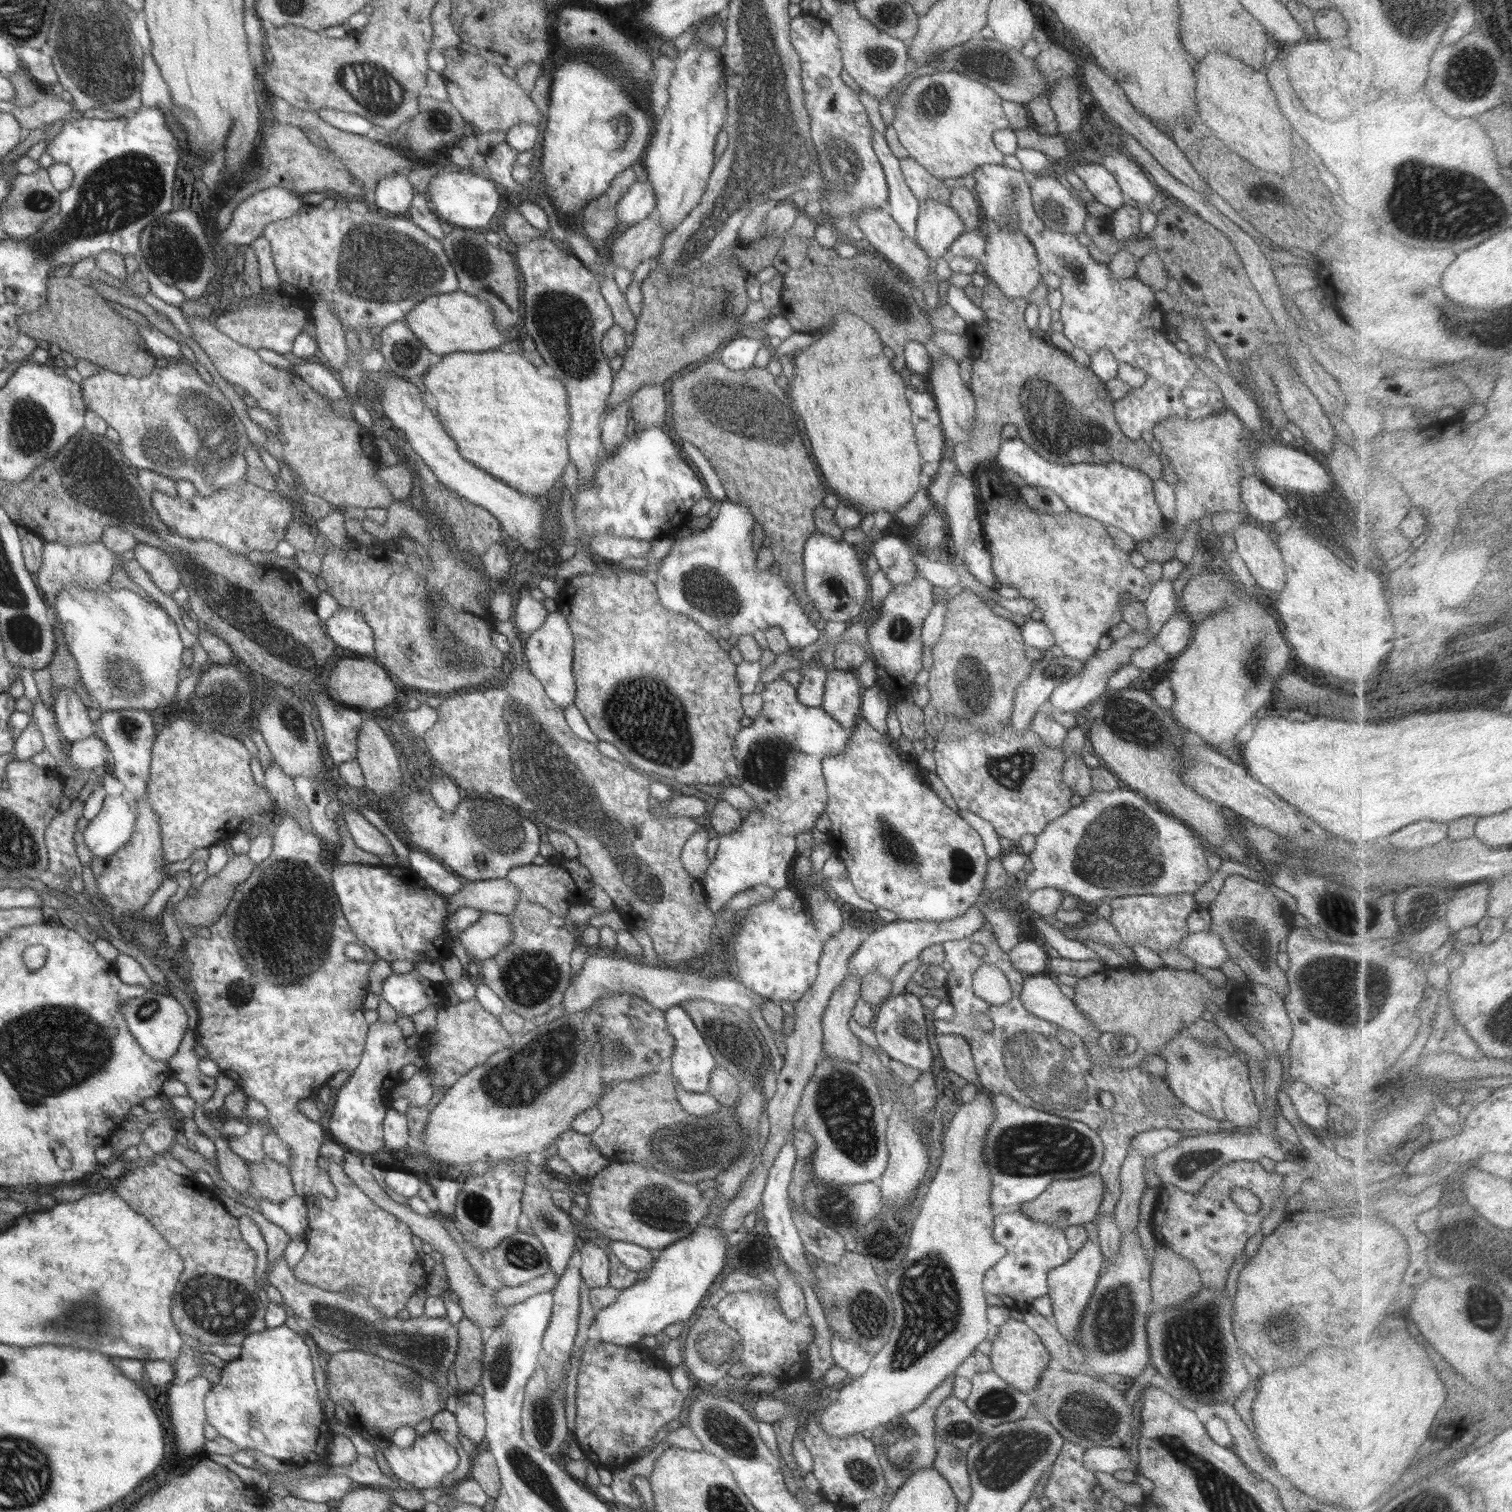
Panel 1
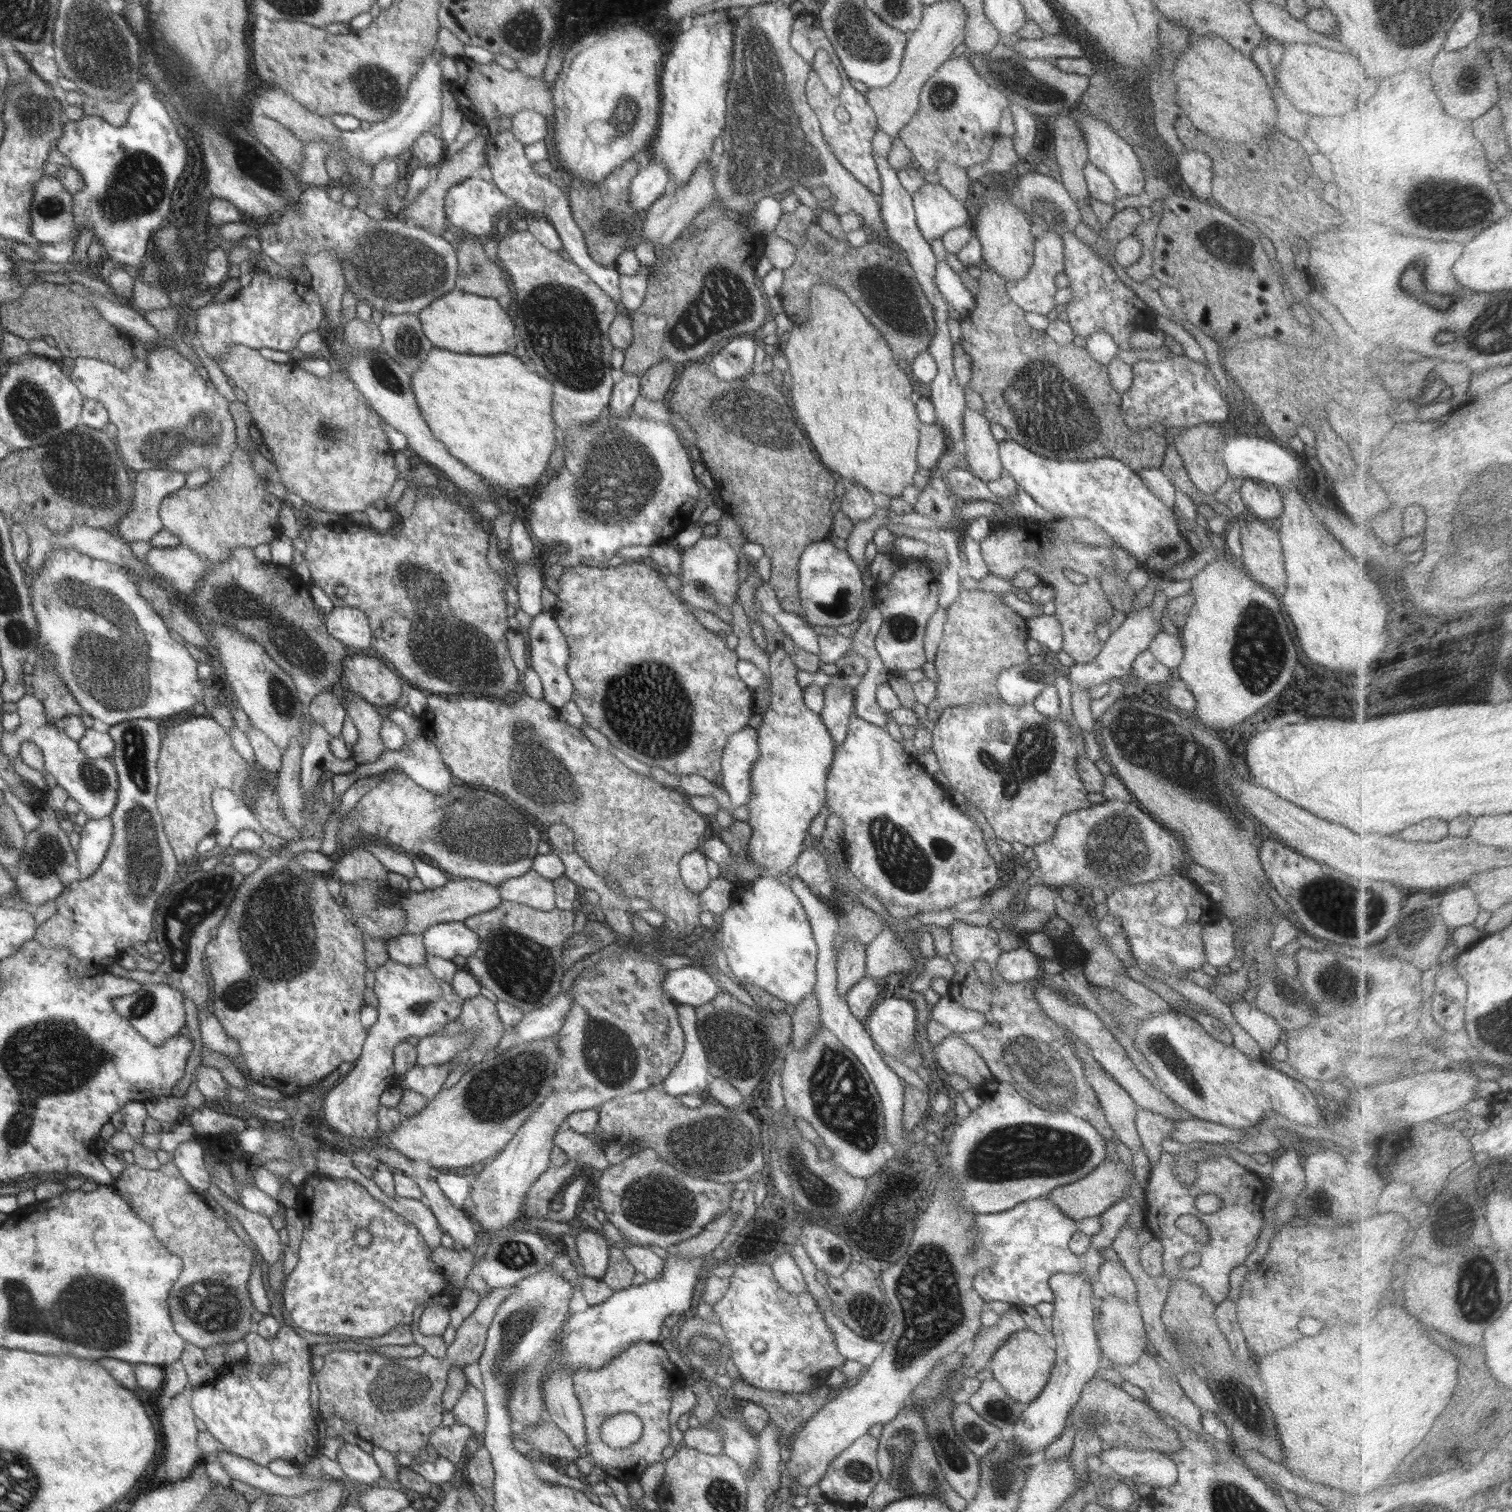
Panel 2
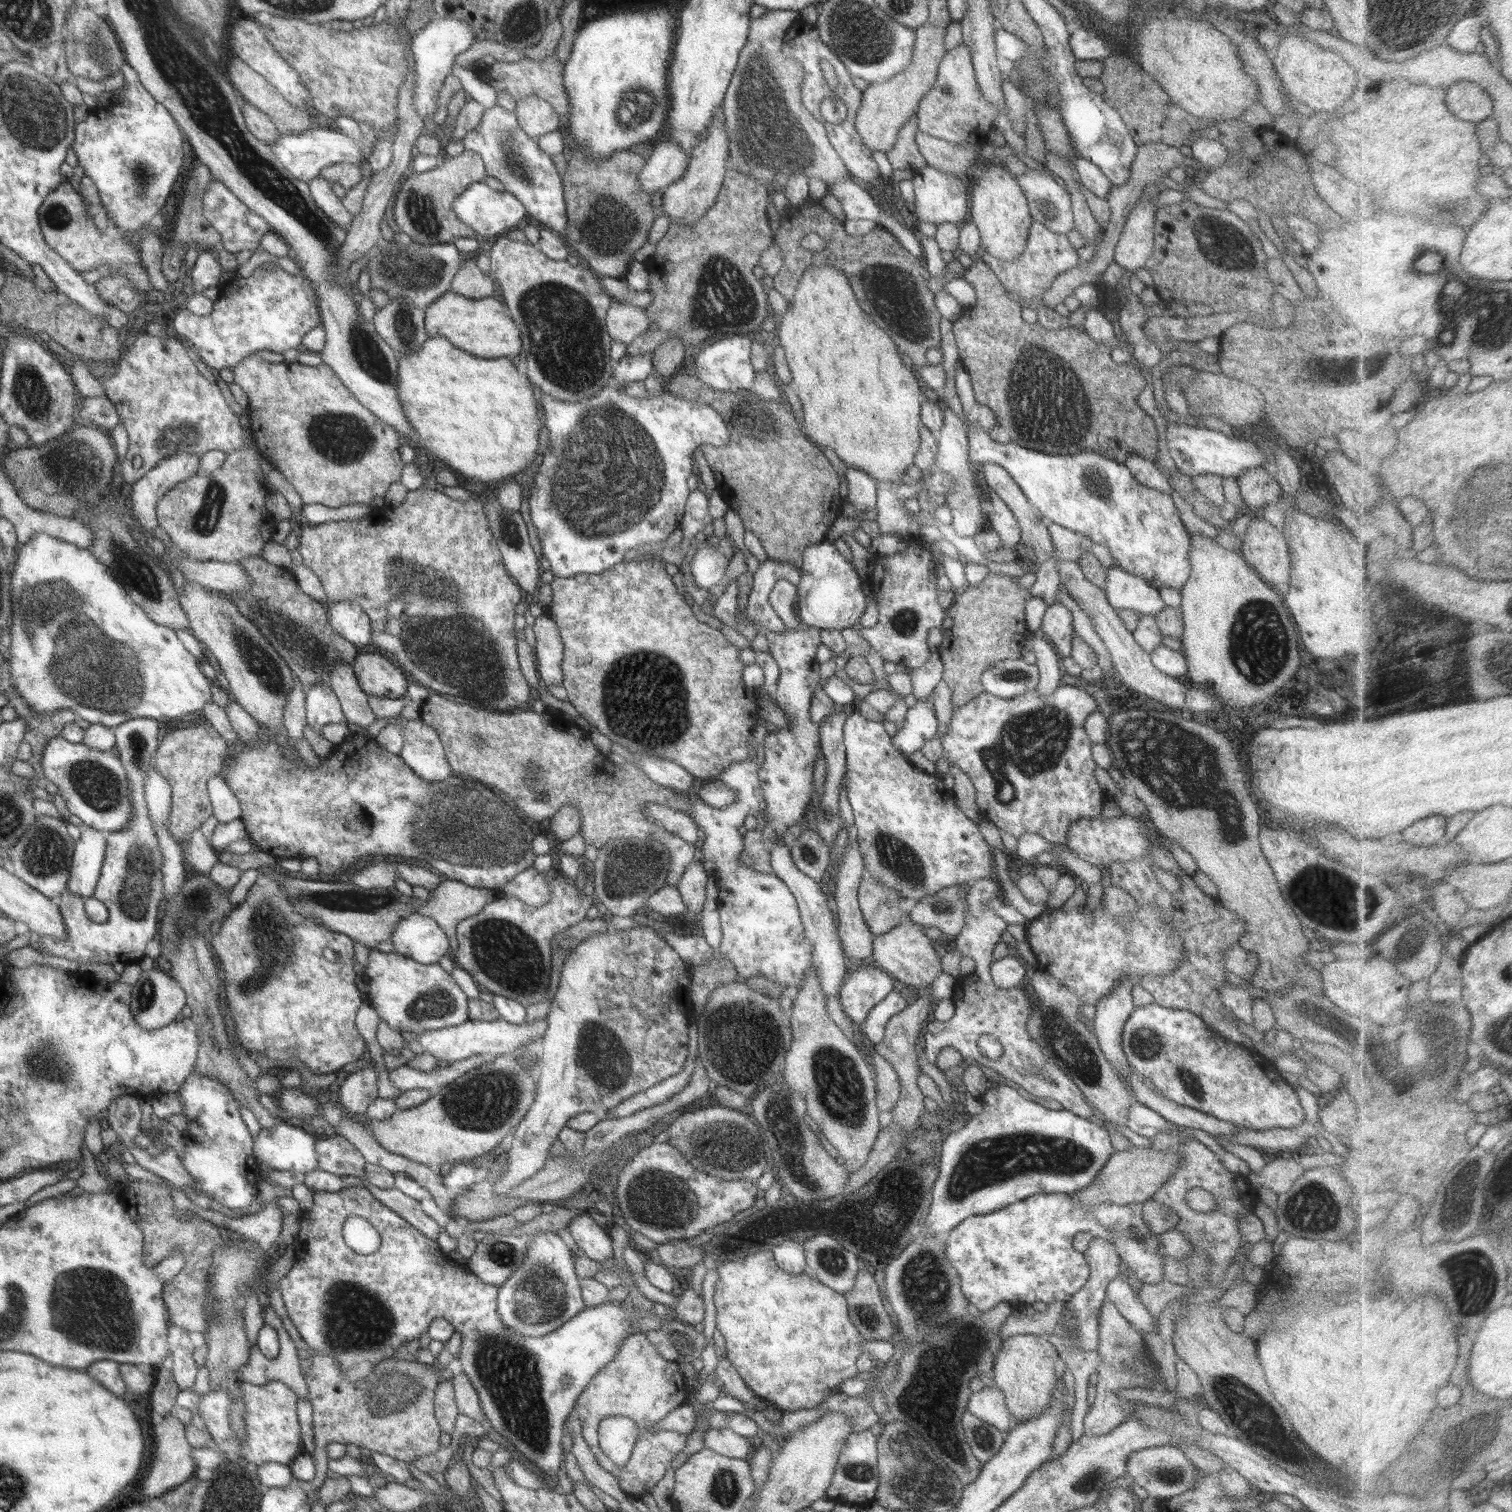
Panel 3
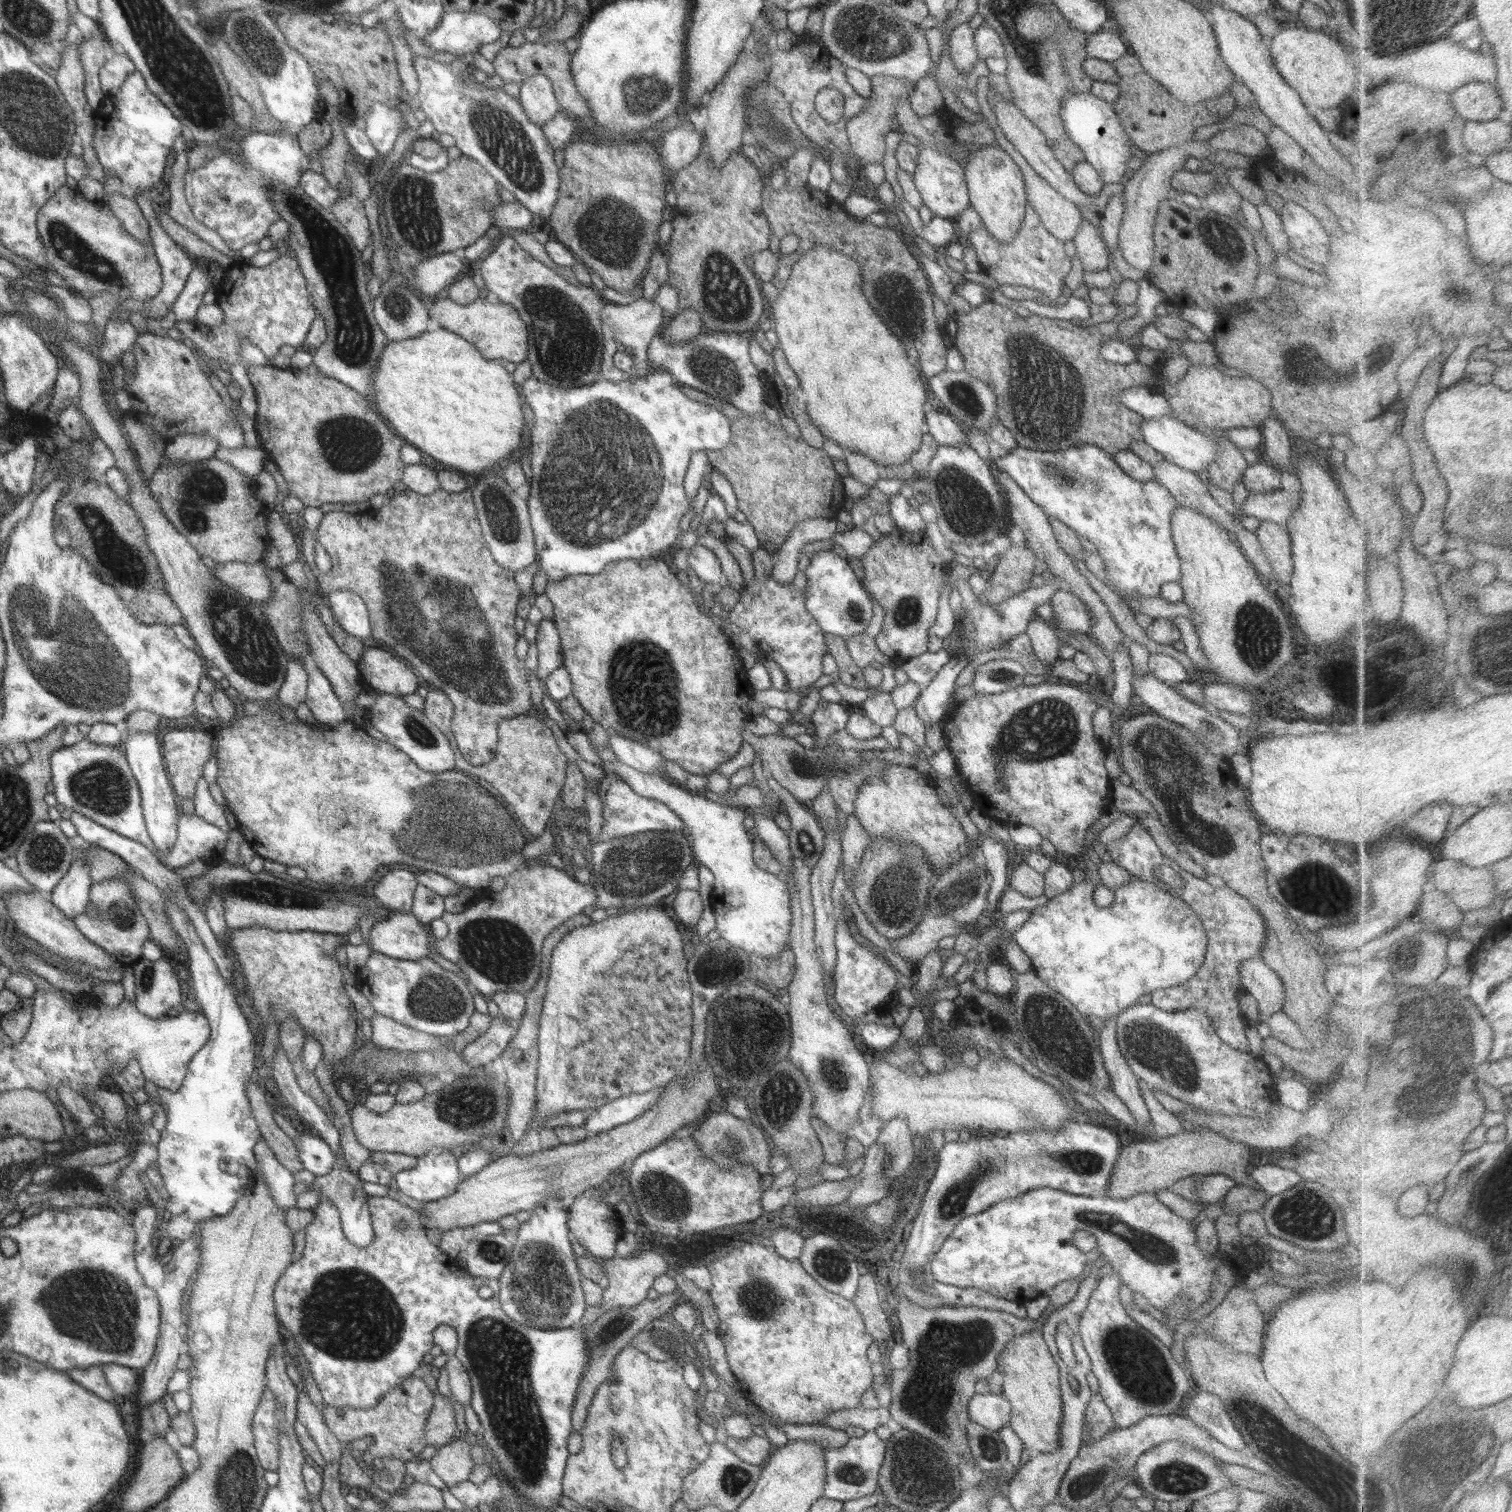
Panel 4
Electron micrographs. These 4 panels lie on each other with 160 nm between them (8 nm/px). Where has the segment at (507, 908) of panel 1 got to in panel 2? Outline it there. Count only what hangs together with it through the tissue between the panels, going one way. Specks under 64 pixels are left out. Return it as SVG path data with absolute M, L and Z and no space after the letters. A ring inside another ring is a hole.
M452 878L435 890L424 890L424 892L398 891L390 886L382 890L382 903L390 903L393 899L395 905L400 905L407 914L405 932L408 934L421 935L430 926L462 922L468 917L494 910L501 904L501 892L498 887L486 885L474 879Z

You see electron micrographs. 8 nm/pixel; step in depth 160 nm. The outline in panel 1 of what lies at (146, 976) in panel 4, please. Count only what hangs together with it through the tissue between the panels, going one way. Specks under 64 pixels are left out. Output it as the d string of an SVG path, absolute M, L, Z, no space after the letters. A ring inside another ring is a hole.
M152 990L140 998L125 1000L121 1005L121 1011L125 1014L129 1030L150 1058L164 1062L172 1060L188 1030L188 1016L175 997L164 996L163 991Z

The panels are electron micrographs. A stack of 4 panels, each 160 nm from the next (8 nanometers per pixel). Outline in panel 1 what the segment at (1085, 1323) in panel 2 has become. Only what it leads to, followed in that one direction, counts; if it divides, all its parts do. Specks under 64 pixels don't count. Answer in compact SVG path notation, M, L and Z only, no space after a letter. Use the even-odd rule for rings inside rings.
M1088 1240L1074 1258L1064 1266L1053 1269L1047 1278L1049 1292L1047 1296L1053 1307L1053 1319L1056 1328L1065 1336L1072 1350L1077 1350L1077 1328L1080 1318L1084 1314L1084 1308L1088 1306L1092 1292L1098 1284L1098 1278L1104 1270L1105 1262L1102 1250L1097 1244Z

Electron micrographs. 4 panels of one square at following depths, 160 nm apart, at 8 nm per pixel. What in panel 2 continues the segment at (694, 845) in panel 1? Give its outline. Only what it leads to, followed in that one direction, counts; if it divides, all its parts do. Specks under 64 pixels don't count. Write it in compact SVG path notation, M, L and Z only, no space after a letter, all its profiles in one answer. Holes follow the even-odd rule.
M700 848L683 855L679 862L679 873L684 886L694 894L702 893L711 882L707 868L707 856Z

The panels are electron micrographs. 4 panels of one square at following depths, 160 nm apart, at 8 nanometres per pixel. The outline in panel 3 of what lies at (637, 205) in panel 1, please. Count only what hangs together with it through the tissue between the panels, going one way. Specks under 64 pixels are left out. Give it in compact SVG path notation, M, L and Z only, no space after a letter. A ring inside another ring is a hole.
M672 138L657 144L639 172L641 189L656 194L660 188L681 179L687 169L689 155Z

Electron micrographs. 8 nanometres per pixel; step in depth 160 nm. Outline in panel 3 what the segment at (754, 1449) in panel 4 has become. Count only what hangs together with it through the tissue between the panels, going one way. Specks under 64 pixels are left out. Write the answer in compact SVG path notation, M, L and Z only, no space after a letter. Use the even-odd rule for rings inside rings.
M728 1427L723 1429L708 1429L703 1432L705 1448L728 1458L748 1460L752 1454L752 1440L736 1434Z

